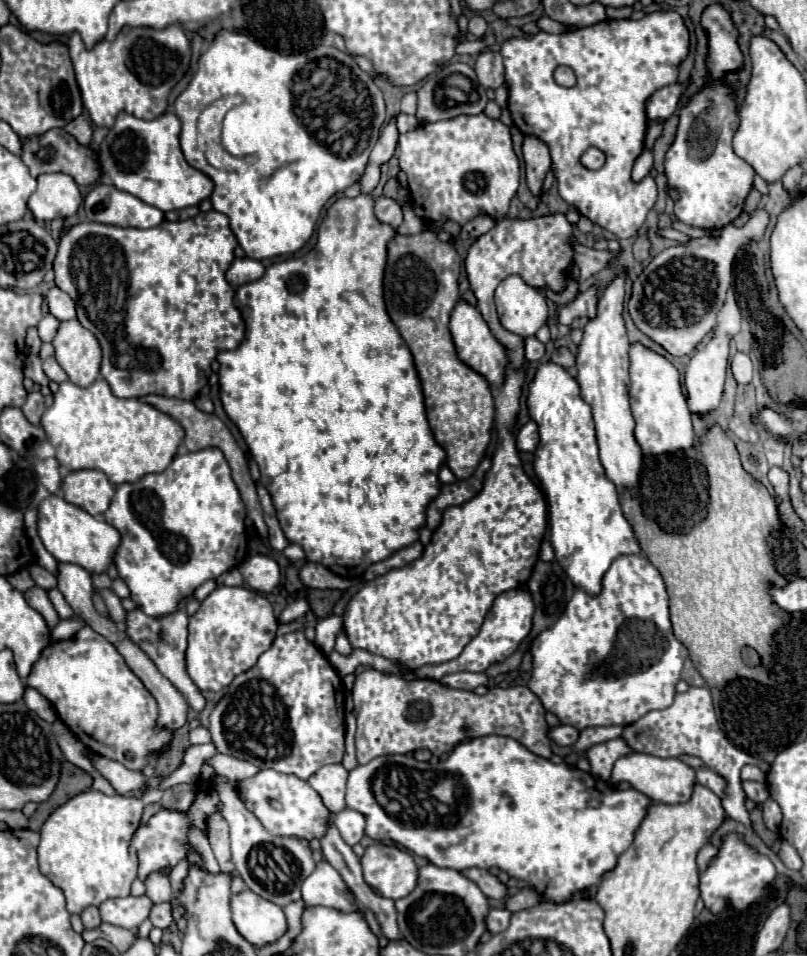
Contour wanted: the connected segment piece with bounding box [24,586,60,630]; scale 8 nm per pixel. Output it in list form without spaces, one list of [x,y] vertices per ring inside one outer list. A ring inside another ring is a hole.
[[[34,586],[34,588],[30,588],[30,590],[26,590],[26,592],[24,592],[24,598],[26,598],[26,602],[28,602],[28,604],[38,612],[38,614],[42,614],[42,618],[44,618],[44,620],[46,620],[46,624],[48,624],[48,628],[50,628],[50,630],[54,630],[54,628],[56,628],[56,624],[60,622],[60,616],[56,614],[56,610],[54,610],[52,602],[48,600],[46,590],[42,590],[42,588]]]

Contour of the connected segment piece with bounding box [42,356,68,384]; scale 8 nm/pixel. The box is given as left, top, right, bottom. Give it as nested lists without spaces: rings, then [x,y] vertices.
[[[52,356],[44,360],[42,368],[44,368],[44,374],[48,376],[48,380],[52,380],[52,382],[58,382],[58,384],[60,384],[60,382],[66,382],[66,380],[68,380],[66,372],[60,368],[60,364],[58,364]]]

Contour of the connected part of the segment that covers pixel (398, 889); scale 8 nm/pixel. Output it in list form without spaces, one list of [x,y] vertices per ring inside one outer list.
[[[372,844],[366,848],[360,860],[366,884],[380,896],[400,900],[414,890],[418,866],[408,852],[396,846]]]

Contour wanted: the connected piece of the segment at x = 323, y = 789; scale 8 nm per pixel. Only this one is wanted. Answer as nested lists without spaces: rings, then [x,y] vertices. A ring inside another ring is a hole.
[[[330,764],[330,766],[322,766],[308,780],[308,784],[320,794],[322,802],[332,814],[346,808],[346,802],[344,802],[346,778],[348,778],[348,772],[342,764]]]

